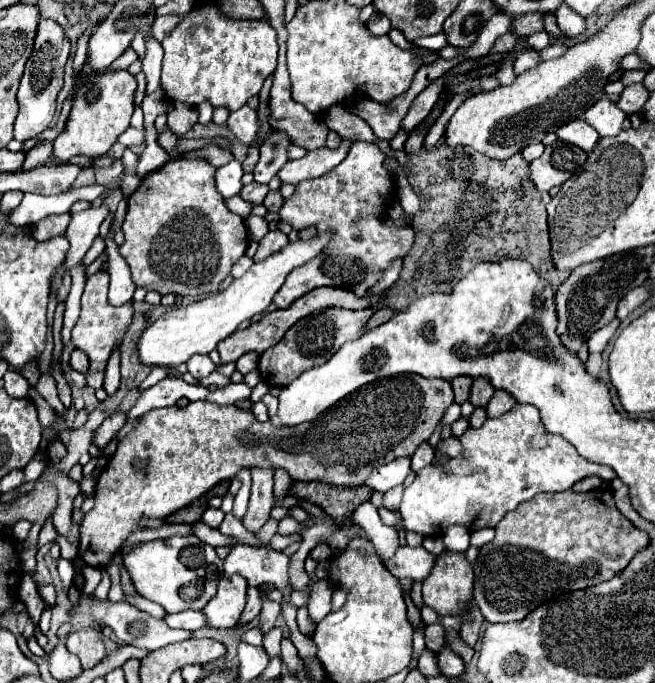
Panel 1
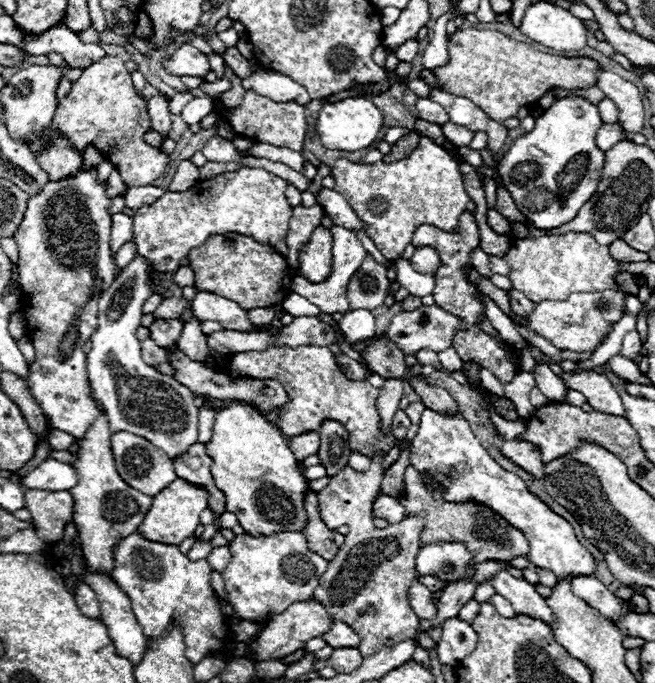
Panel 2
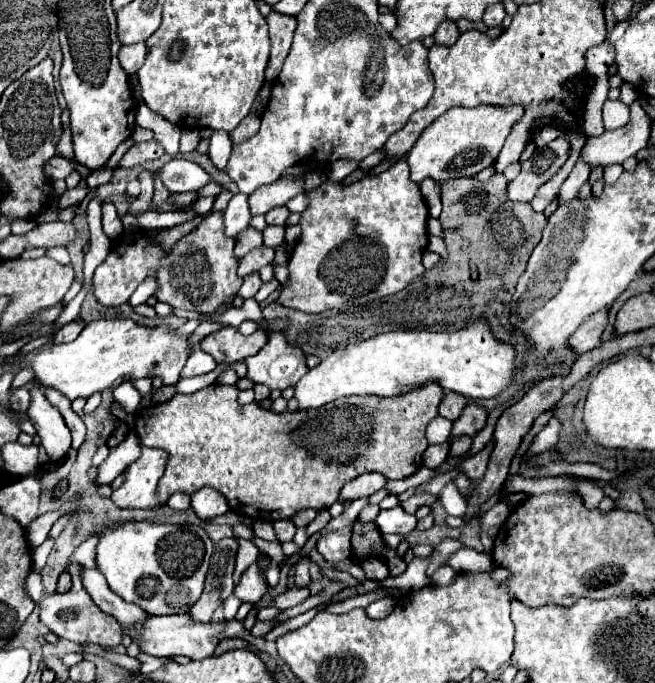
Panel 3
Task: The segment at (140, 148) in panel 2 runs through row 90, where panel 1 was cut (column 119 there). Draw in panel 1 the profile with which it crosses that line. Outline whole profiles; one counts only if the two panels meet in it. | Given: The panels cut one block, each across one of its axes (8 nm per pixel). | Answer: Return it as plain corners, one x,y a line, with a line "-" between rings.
88,60
80,70
82,88
76,92
70,116
66,120
64,132
54,140
54,162
68,162
72,156
82,154
96,158
106,154
118,136
130,126
130,116
134,112
134,92
136,78
128,70
110,70
110,72
92,72

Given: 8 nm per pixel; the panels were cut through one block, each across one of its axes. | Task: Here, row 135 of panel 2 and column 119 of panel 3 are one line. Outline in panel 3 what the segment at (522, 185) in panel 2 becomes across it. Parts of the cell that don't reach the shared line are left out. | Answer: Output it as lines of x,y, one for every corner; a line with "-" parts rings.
128,522
106,528
96,548
98,570
106,576
114,594
126,602
140,604
152,614
184,614
204,590
210,568
212,540
200,526

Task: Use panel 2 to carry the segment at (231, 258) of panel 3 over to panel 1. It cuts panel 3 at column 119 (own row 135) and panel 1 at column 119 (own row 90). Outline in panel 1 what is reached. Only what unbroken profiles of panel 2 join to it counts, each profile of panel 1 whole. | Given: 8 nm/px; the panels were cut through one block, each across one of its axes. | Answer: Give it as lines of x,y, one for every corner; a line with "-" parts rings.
184,156
168,162
164,168
148,174
146,180
142,180
140,188
128,198
128,212
122,230
126,240
118,252
130,266
132,282
138,288
156,290
162,296
178,294
202,298
216,294
220,282
230,274
234,262
242,258
248,248
244,218
230,212
224,204
224,198
216,192
214,166
204,160
190,160

